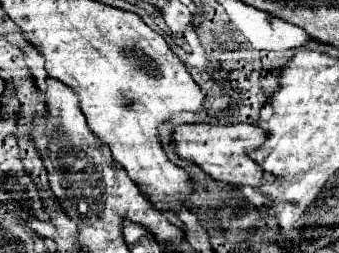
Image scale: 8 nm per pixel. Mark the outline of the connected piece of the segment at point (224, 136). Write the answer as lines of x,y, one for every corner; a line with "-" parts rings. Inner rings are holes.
182,124
174,128
170,140
176,144
176,154
182,160
188,160
200,166
208,176
226,184
242,186
262,186
274,180
266,174
248,154
248,148
258,148
266,142
266,132
252,124

